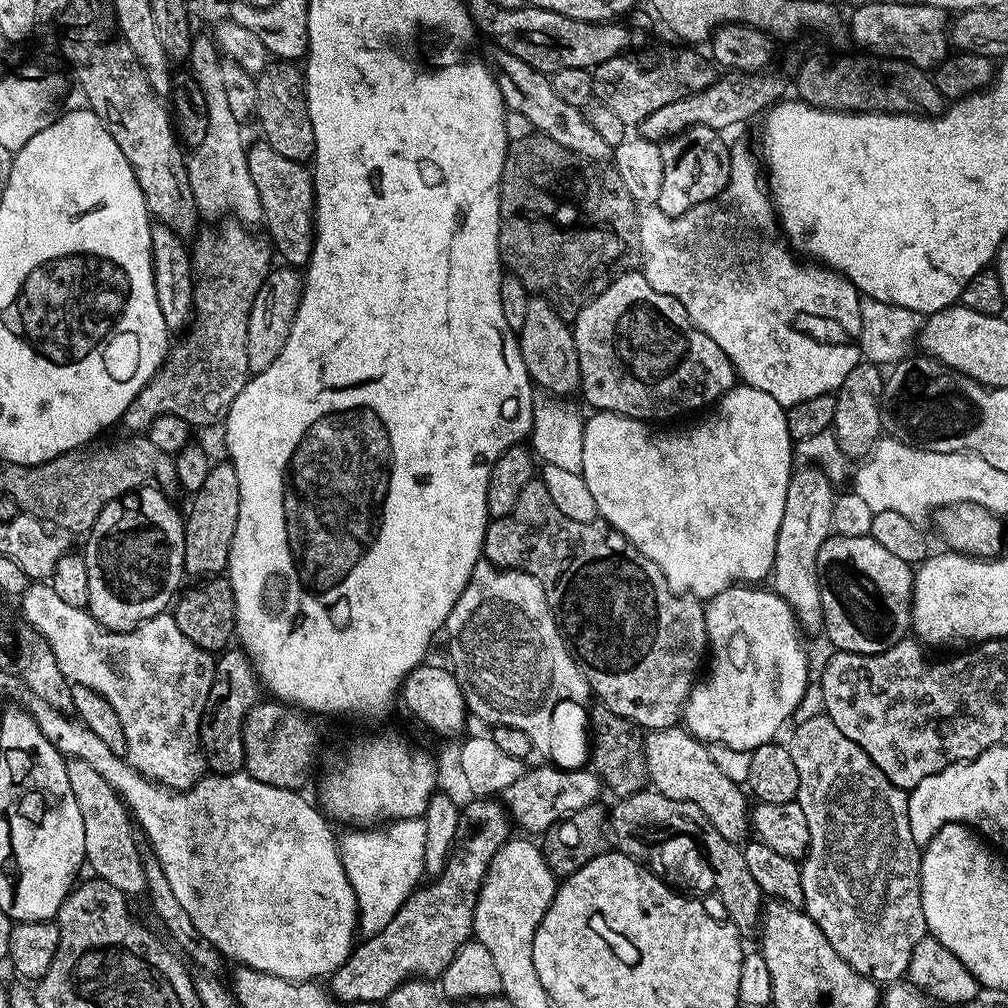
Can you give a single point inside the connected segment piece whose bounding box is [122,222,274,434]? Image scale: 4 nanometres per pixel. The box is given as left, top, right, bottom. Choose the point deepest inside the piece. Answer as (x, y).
(199, 380)

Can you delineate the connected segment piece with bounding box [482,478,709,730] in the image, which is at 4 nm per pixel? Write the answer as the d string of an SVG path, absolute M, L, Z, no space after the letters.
M534 478L530 482L526 482L526 486L511 513L489 523L488 528L484 531L482 556L489 564L501 570L525 572L542 586L549 606L556 613L561 633L572 656L576 659L576 665L579 666L581 674L586 678L591 695L595 699L597 696L600 699L597 701L603 707L614 710L614 714L622 714L622 718L626 718L640 730L675 728L681 723L684 715L684 701L688 699L689 692L692 691L698 680L696 671L700 668L700 659L703 656L705 659L706 653L709 651L708 631L704 617L705 605L694 596L673 592L659 566L650 558L646 558L646 554L642 554L642 550L635 548L618 529L611 528L609 524L604 523L599 518L590 522L574 522L574 518L566 518L566 514L562 514L562 510L558 510L558 506L554 506L554 498L550 498L543 480Z

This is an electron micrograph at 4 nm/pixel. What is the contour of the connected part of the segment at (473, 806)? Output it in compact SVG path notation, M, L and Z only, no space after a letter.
M472 798L469 801L460 809L452 852L442 874L412 892L402 910L394 914L390 926L361 939L353 947L348 961L332 972L330 991L341 1005L346 1006L350 1002L379 1005L407 980L439 978L446 966L454 962L454 954L458 954L467 940L473 939L474 910L482 882L494 854L513 835L514 824L499 799Z

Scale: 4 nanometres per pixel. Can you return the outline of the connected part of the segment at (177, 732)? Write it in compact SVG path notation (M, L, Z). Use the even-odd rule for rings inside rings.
M48 582L29 583L23 596L19 597L18 604L24 611L25 622L28 623L25 625L48 643L54 658L58 662L58 670L62 670L62 674L68 679L68 683L90 686L90 690L98 690L98 694L102 694L102 698L106 698L106 702L110 702L110 706L114 706L114 710L118 713L118 718L122 722L122 730L126 730L126 759L129 764L134 766L134 770L138 770L147 780L153 780L156 784L163 784L166 788L177 790L192 788L199 780L204 779L206 765L204 763L204 752L200 749L200 723L202 722L206 702L210 698L210 686L214 682L214 674L216 673L216 660L213 653L194 646L194 642L190 642L190 638L186 638L186 634L182 634L182 630L178 630L175 615L162 611L154 618L142 621L137 628L131 628L129 632L112 632L100 625L87 610L78 606L69 606L67 602L62 602L62 598L58 598L58 594L54 594L52 585Z

